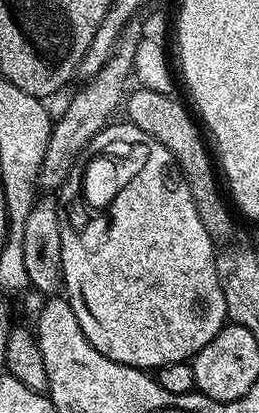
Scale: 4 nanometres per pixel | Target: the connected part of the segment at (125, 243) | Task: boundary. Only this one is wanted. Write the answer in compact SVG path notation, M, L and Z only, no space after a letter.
M110 122L86 145L59 193L77 193L77 189L85 189L85 181L72 177L85 177L87 169L95 161L107 161L107 169L109 161L123 163L121 169L131 169L127 171L127 177L135 175L139 177L139 183L145 183L139 187L143 191L139 221L125 221L127 225L119 225L117 221L113 225L105 223L103 237L95 235L89 243L67 243L69 239L63 239L63 294L71 309L75 309L75 317L79 317L79 329L83 329L87 341L91 341L103 357L111 357L111 361L119 361L123 365L156 369L192 360L203 345L218 335L227 323L225 298L217 276L215 241L207 229L203 229L203 221L199 221L199 209L195 209L195 201L191 201L191 189L181 166L162 143L155 141L155 137L134 123L117 122Z

